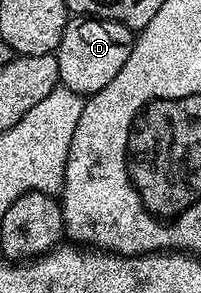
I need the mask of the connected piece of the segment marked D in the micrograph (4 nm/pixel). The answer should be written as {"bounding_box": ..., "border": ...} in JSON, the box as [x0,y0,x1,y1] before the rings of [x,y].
{"bounding_box":[54,16,134,96],"border":[[[91,16],[69,17],[60,47],[54,52],[60,85],[81,96],[98,93],[114,80],[114,76],[118,76],[118,72],[122,72],[122,64],[126,64],[126,56],[130,56],[133,41],[134,31],[120,22]]]}

